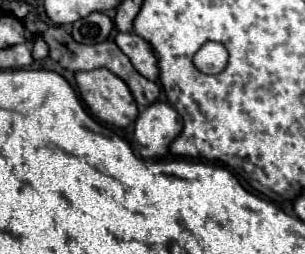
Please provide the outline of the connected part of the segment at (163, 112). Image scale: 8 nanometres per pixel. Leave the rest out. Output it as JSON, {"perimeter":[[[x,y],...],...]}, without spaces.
{"perimeter":[[[153,102],[135,122],[135,142],[143,158],[163,158],[171,142],[181,134],[183,122],[177,110],[167,102]]]}

